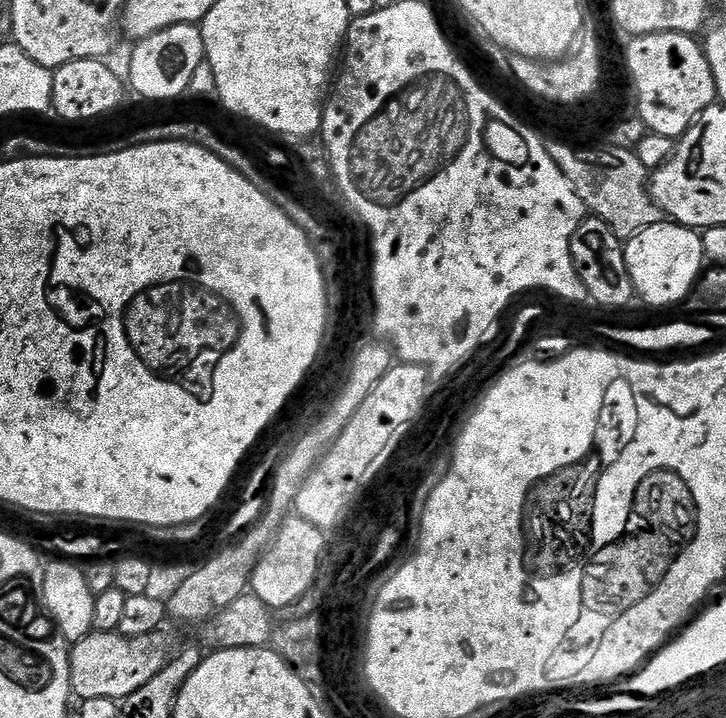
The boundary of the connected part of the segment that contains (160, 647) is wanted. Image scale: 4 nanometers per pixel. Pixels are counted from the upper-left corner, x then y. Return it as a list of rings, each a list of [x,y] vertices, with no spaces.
[[[93,630],[86,638],[71,645],[70,682],[73,697],[81,701],[106,698],[122,702],[134,690],[146,686],[162,666],[166,666],[174,655],[172,640],[167,631],[142,634],[140,638],[126,638],[119,632],[97,632]]]

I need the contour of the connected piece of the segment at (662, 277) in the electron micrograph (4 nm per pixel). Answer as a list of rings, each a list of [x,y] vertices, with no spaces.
[[[675,222],[646,226],[646,230],[626,241],[624,253],[626,270],[630,270],[636,296],[652,308],[668,308],[671,304],[686,301],[706,268],[701,233]]]

